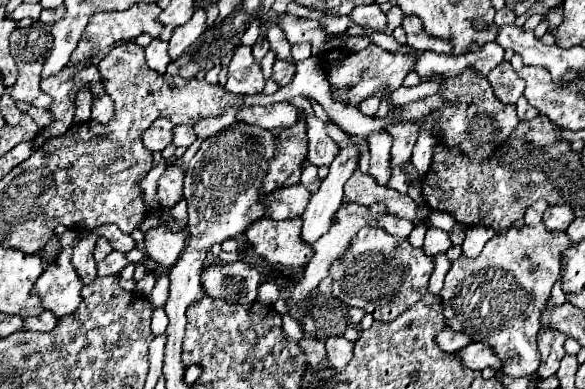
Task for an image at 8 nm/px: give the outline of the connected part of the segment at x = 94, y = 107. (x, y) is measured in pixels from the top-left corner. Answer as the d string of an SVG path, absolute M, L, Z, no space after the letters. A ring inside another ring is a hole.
M103 94L101 98L93 96L93 104L91 104L91 120L107 122L107 120L111 120L111 114L113 114L111 98L107 98L107 94Z

